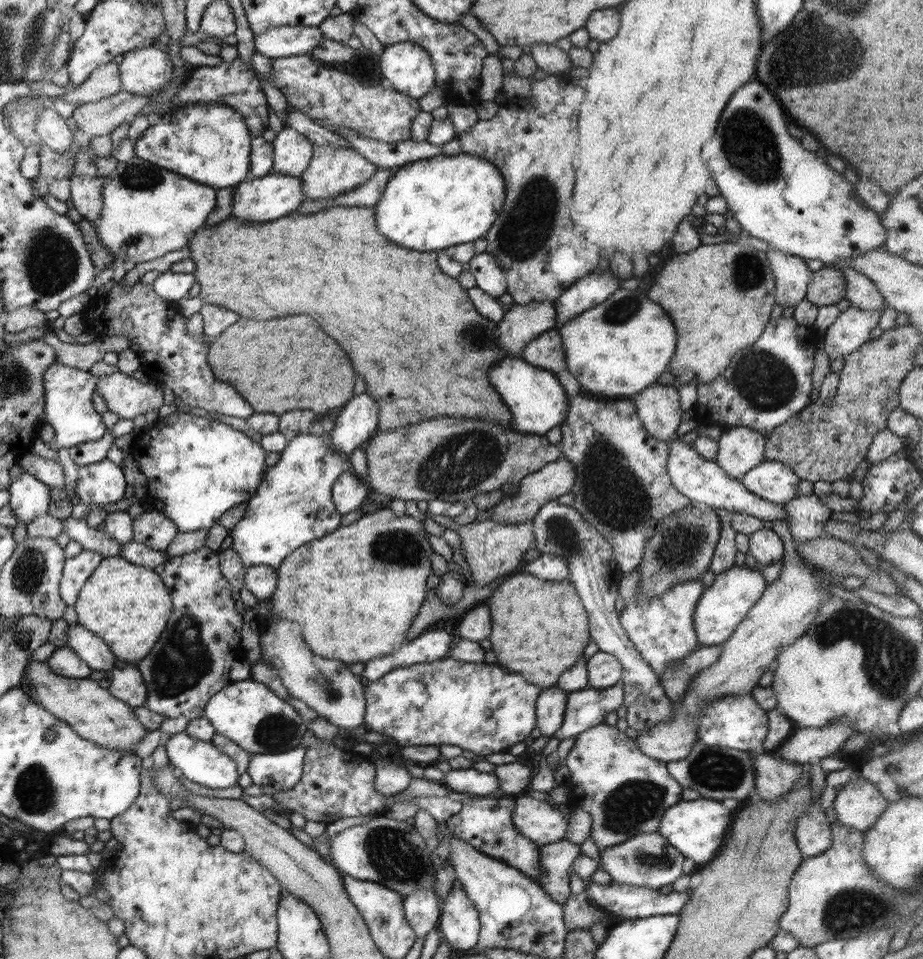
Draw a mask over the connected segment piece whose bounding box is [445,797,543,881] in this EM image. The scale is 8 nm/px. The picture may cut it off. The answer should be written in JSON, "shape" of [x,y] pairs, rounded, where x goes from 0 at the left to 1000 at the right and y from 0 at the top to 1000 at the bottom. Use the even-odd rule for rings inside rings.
{"shape":[[[509,831],[503,834],[498,847],[489,851],[482,858],[494,874],[510,880],[522,891],[559,905],[566,911],[581,919],[588,908],[584,902],[584,897],[586,896],[584,880],[568,872],[557,861],[555,849],[557,842],[557,832]]]}

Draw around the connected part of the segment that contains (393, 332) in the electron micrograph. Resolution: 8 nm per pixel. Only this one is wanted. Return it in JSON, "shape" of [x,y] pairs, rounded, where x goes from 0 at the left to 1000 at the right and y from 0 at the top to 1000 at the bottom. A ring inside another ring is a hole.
{"shape":[[[355,216],[342,223],[325,223],[323,220],[315,221],[312,225],[297,229],[297,231],[260,231],[254,226],[247,226],[234,236],[216,238],[204,249],[206,269],[211,273],[210,288],[211,294],[217,296],[219,302],[215,310],[221,317],[238,317],[241,321],[254,321],[254,325],[262,325],[264,332],[280,332],[280,334],[290,334],[297,330],[312,330],[312,327],[334,327],[338,330],[349,344],[360,350],[377,369],[381,375],[386,388],[397,396],[401,403],[397,409],[401,409],[412,421],[410,430],[410,450],[427,449],[451,442],[470,434],[481,436],[507,436],[509,438],[522,438],[533,440],[553,447],[555,433],[546,420],[543,413],[531,400],[529,387],[531,381],[550,371],[545,363],[537,363],[538,337],[531,336],[529,332],[522,330],[512,318],[507,309],[506,301],[496,296],[496,292],[483,288],[475,277],[472,277],[472,263],[449,263],[442,259],[433,259],[431,254],[423,252],[418,246],[414,246],[405,234],[405,221],[401,216]]]}

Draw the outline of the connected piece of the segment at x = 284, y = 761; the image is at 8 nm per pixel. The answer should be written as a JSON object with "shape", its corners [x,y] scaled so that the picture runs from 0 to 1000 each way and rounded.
{"shape":[[[322,778],[312,784],[304,785],[273,785],[268,805],[274,818],[286,822],[287,828],[296,829],[311,825],[323,818],[328,802],[330,778]]]}

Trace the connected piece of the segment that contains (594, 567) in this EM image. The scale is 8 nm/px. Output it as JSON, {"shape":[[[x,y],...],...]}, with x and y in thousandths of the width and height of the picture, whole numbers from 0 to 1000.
{"shape":[[[603,520],[588,526],[583,531],[579,543],[579,572],[586,577],[609,580],[616,588],[616,606],[625,615],[636,638],[640,666],[649,674],[648,678],[666,684],[674,693],[674,713],[676,738],[679,740],[678,753],[690,763],[698,763],[714,753],[729,750],[729,732],[720,723],[719,716],[709,698],[696,686],[693,679],[681,666],[667,640],[667,624],[674,617],[673,594],[664,583],[661,565],[648,555],[631,535],[620,527],[607,526]]]}

